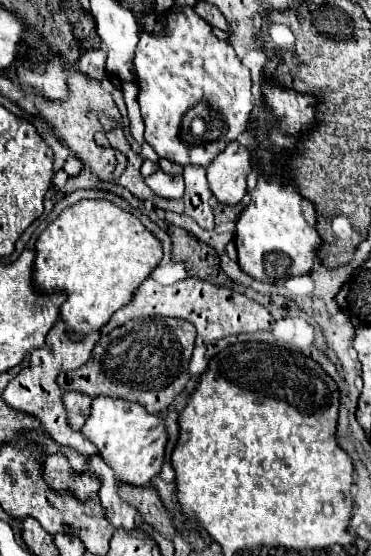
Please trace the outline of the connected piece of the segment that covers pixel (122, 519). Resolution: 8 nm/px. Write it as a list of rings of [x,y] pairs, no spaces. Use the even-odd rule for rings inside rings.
[[[89,456],[89,470],[97,472],[99,476],[103,476],[103,484],[99,488],[99,496],[101,496],[101,504],[105,506],[107,518],[115,528],[133,528],[135,526],[135,516],[137,516],[137,508],[131,506],[129,502],[125,502],[119,494],[117,494],[117,482],[113,478],[113,470],[103,462],[101,456]]]

